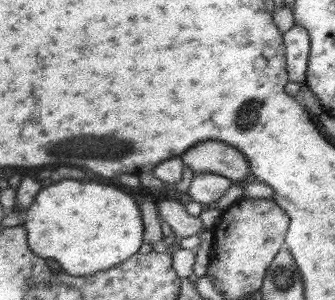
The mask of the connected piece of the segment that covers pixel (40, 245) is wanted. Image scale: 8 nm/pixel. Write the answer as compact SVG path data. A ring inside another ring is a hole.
M63 180L51 184L39 190L23 217L29 249L36 256L57 260L70 276L91 276L114 268L138 254L144 243L138 203L129 194L97 182Z

